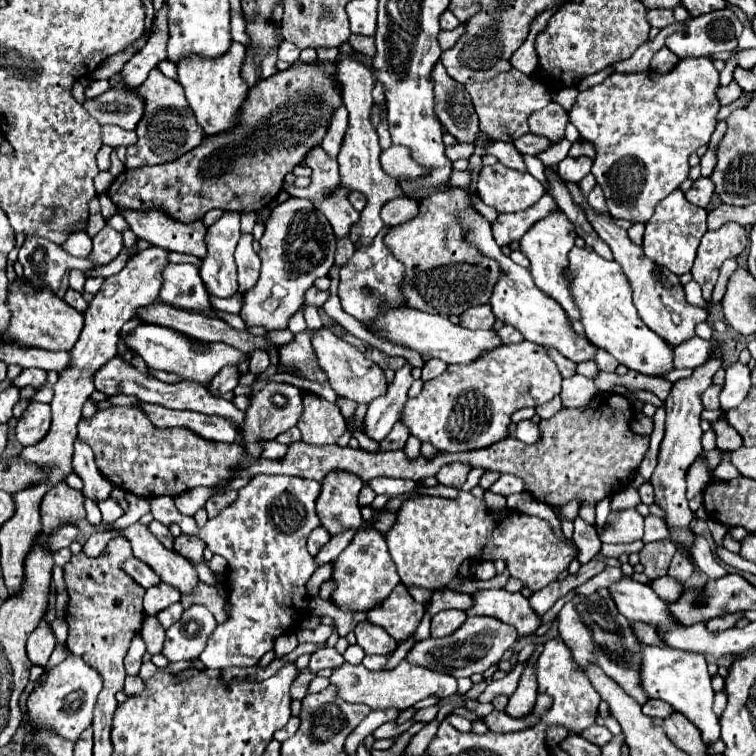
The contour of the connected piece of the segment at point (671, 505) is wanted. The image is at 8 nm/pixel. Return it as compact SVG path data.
M717 348L713 352L711 360L705 366L695 368L693 376L675 382L669 398L665 400L667 426L665 426L665 438L663 438L661 450L659 450L659 464L657 464L655 472L653 472L653 476L651 476L651 484L655 488L655 502L657 502L657 506L667 512L667 526L669 526L669 532L671 532L671 540L679 546L679 550L685 550L687 546L683 546L683 544L689 544L691 538L695 536L689 530L689 526L687 526L693 520L693 512L691 512L691 508L687 504L687 498L685 498L685 472L691 466L691 462L703 450L701 448L703 430L699 426L701 424L699 414L703 410L703 404L701 404L699 396L711 384L711 378L721 368L721 364L723 364L723 356L721 356L721 350Z

